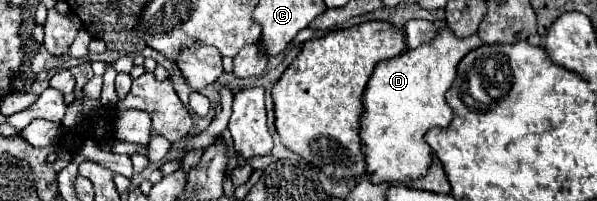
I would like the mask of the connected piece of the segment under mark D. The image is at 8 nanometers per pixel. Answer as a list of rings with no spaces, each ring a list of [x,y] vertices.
[[[436,28],[434,38],[414,50],[404,50],[400,56],[380,62],[364,92],[364,116],[360,138],[366,146],[366,164],[372,182],[398,182],[420,178],[432,162],[432,148],[424,134],[430,128],[446,126],[452,120],[452,108],[444,96],[454,82],[458,60],[482,44],[480,36],[458,38],[450,28]]]

